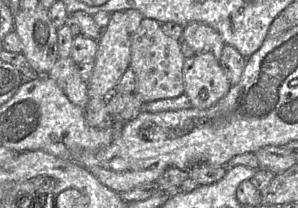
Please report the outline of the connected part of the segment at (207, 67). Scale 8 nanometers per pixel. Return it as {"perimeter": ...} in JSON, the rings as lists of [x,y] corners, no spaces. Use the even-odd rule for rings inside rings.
{"perimeter":[[[210,53],[194,54],[183,64],[184,94],[189,98],[191,107],[206,109],[217,103],[230,90],[231,84],[220,62]]]}

